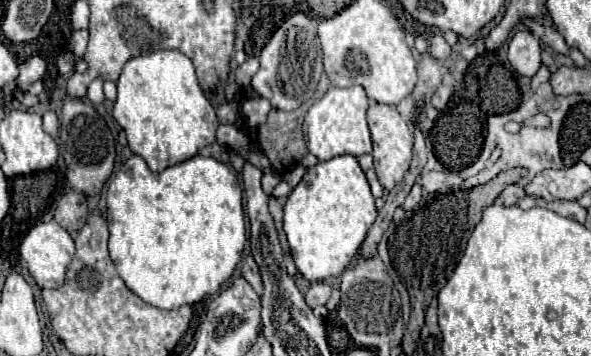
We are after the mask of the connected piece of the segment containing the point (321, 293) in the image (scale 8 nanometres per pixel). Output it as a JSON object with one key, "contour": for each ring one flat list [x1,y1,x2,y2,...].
{"contour":[[315,282,315,284,311,284,311,288,307,290,305,300,307,300,307,304,309,304,311,308,315,308,315,306,319,306,319,304,327,304,329,296,331,296,331,286,325,284,325,282]]}

